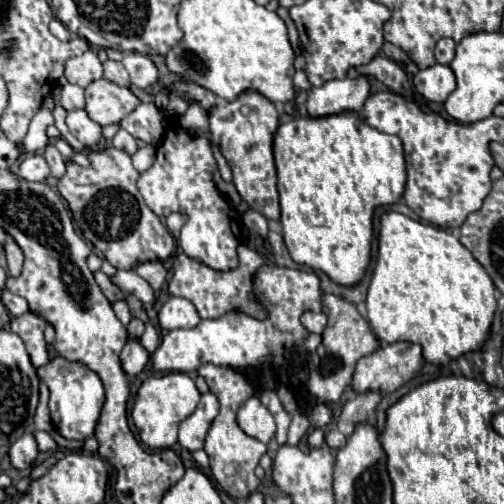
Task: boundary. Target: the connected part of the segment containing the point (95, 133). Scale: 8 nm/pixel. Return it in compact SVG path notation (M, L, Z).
M84 109L68 111L68 115L66 115L66 125L68 125L70 133L72 133L80 143L84 143L86 147L94 147L94 145L98 145L100 139L102 139L100 125L94 123Z

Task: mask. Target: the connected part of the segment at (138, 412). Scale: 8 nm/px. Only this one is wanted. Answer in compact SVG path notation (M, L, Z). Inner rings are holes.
M162 373L148 377L136 397L132 407L132 421L136 425L136 431L142 439L142 443L150 449L170 449L178 441L178 425L182 419L186 419L198 405L200 393L196 389L196 383L186 373Z

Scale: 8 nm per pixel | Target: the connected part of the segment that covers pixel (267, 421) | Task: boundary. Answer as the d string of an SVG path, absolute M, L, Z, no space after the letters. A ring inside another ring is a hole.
M250 397L242 403L242 407L238 409L238 425L246 435L262 443L268 443L276 431L272 413L260 403L258 397Z

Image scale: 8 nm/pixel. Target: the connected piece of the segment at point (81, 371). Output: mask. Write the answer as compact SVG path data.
M52 357L46 365L38 367L38 375L42 383L46 383L50 389L48 405L56 431L66 439L80 439L80 441L94 435L94 425L96 419L100 417L100 407L104 403L104 387L100 377L84 363L68 361L64 357Z

